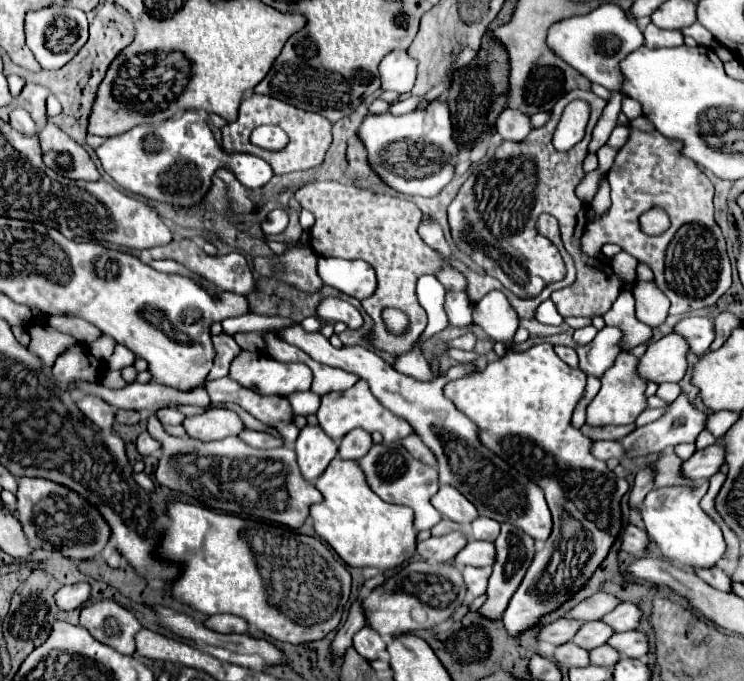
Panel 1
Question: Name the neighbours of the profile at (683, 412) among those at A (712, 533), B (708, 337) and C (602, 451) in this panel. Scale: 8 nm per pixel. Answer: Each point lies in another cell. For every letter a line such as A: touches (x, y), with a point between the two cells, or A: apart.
A: apart
B: apart
C: touches (622, 447)

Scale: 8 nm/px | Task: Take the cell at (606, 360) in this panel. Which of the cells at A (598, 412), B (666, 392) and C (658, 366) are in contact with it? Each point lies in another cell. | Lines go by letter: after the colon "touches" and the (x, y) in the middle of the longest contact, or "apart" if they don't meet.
A: touches (612, 363)
B: apart
C: apart

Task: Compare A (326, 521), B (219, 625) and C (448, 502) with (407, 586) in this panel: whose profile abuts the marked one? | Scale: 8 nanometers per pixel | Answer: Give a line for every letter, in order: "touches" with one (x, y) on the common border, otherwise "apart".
A: touches (404, 563)
B: apart
C: apart

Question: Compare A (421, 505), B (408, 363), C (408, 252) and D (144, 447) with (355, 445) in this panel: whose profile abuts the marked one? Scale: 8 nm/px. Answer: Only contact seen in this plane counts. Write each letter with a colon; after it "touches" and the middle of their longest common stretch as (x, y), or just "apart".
A: touches (366, 453)
B: apart
C: apart
D: apart

